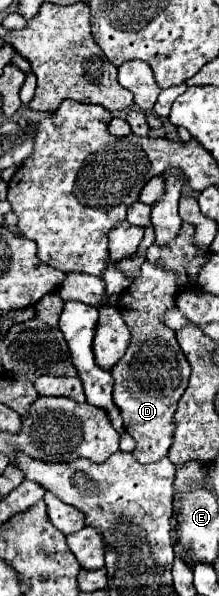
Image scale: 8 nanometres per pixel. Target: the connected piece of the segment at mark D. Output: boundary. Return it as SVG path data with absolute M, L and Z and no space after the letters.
M145 262L135 282L123 292L121 304L117 304L117 310L131 330L131 344L111 370L115 378L113 402L121 412L125 432L137 442L133 456L141 464L151 464L167 456L173 442L173 414L191 376L191 366L175 340L175 332L161 324L161 316L175 306L177 292L173 274Z

